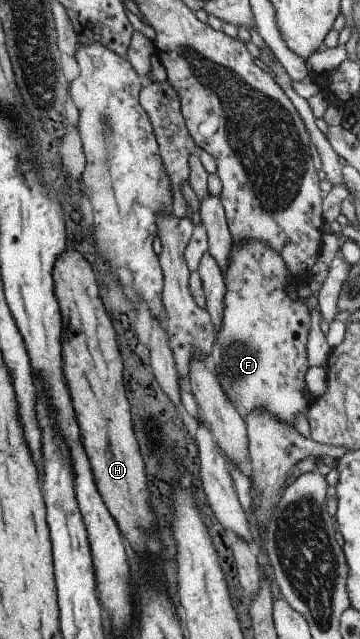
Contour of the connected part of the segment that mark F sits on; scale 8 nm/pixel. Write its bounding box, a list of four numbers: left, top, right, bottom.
[205,240,312,428]

